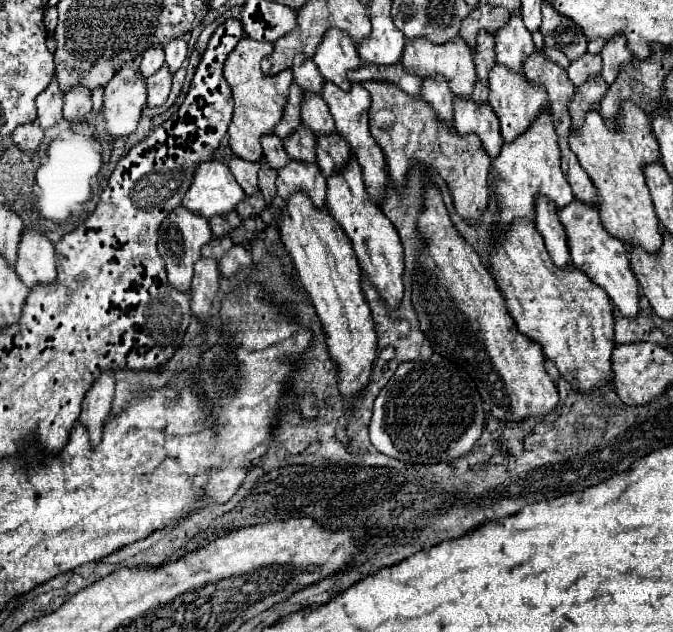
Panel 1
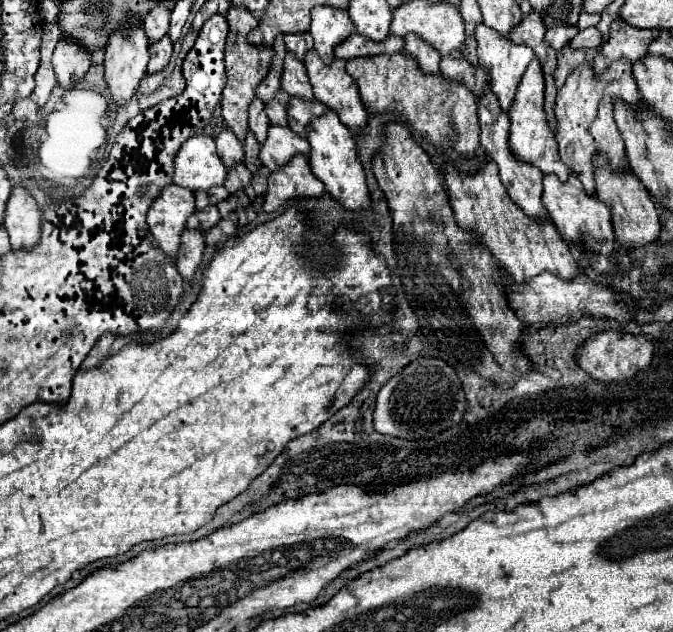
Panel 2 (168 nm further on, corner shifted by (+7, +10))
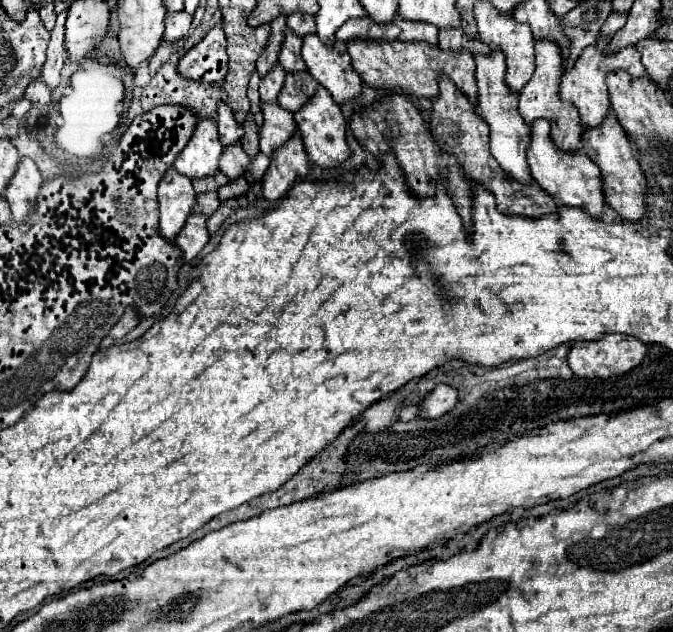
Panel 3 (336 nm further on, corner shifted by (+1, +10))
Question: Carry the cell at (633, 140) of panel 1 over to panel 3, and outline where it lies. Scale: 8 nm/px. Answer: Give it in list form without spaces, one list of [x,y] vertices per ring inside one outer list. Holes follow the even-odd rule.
[[[596,43],[596,45],[590,45],[588,49],[584,49],[584,53],[576,59],[576,65],[564,73],[562,83],[560,83],[560,97],[578,107],[582,127],[596,127],[608,115],[610,99],[608,99],[608,89],[606,89],[606,75],[614,69],[624,69],[632,77],[640,77],[644,73],[644,65],[640,63],[638,49],[630,45],[628,49],[620,49],[616,53],[606,55]]]

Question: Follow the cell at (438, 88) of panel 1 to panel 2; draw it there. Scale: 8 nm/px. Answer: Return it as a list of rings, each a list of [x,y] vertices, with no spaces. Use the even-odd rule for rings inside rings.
[[[412,33],[406,35],[404,41],[406,41],[404,53],[410,55],[418,63],[418,69],[422,73],[426,73],[426,75],[438,75],[440,73],[440,69],[438,69],[440,55],[436,53],[434,47],[430,47],[426,41],[422,41],[420,37],[416,37]]]

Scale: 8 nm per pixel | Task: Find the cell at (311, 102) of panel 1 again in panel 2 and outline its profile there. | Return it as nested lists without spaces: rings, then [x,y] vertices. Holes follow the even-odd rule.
[[[286,53],[284,59],[284,73],[282,73],[282,89],[292,95],[292,97],[300,97],[300,99],[314,99],[312,93],[312,85],[308,79],[308,73],[304,69],[304,63],[298,61],[294,55]]]

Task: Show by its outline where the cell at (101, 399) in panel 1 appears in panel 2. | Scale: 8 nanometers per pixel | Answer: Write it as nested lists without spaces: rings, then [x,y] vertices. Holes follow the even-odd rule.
[[[106,333],[106,335],[94,345],[94,349],[88,353],[88,357],[84,359],[84,363],[80,365],[80,371],[88,371],[88,369],[100,365],[100,361],[104,361],[104,359],[108,357],[108,349],[110,349],[112,343],[114,343],[114,335],[112,335],[112,333]]]

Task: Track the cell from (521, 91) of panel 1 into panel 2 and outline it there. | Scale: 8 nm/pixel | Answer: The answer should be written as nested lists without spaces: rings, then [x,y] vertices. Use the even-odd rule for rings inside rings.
[[[484,23],[478,25],[478,29],[476,29],[476,41],[478,41],[478,63],[482,69],[488,71],[490,89],[498,97],[502,111],[508,111],[516,97],[516,89],[522,81],[522,75],[528,69],[530,61],[534,59],[534,51],[526,45],[514,45],[506,37],[498,37],[498,33],[494,29],[488,29]]]

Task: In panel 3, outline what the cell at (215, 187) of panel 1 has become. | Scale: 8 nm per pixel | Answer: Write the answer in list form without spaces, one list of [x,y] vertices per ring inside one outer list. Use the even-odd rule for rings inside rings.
[[[198,119],[192,139],[178,153],[174,167],[190,179],[214,175],[214,173],[218,173],[220,153],[222,153],[222,143],[218,141],[216,121]]]

